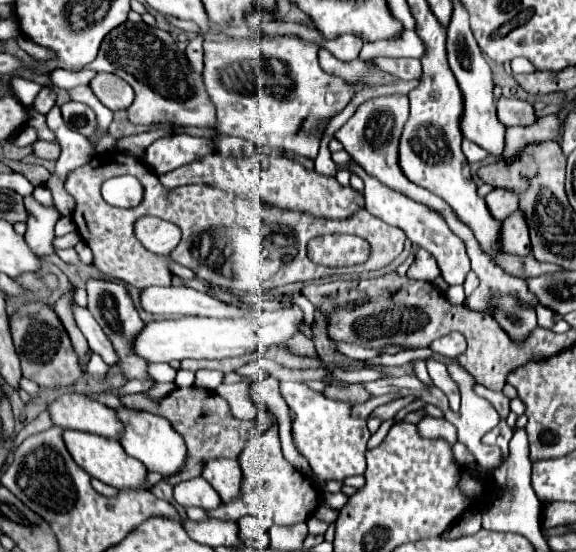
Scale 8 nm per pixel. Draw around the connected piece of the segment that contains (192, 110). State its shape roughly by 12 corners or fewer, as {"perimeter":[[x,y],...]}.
{"perimeter":[[127,20],[87,68],[135,90],[131,124],[215,128],[165,30]]}

